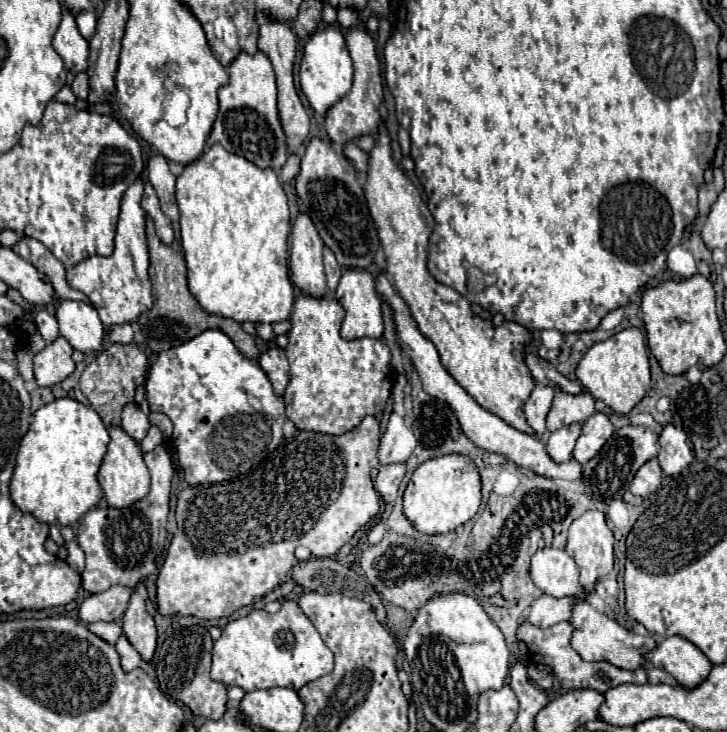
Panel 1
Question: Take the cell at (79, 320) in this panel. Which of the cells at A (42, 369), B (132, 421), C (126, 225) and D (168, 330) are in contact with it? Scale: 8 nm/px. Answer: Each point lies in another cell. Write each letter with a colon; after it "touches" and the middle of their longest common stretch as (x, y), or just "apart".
A: touches (67, 341)
B: apart
C: touches (98, 316)
D: apart

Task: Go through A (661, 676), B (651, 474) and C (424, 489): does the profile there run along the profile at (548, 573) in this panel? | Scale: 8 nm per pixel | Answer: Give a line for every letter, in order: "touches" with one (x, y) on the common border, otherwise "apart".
A: apart
B: apart
C: apart

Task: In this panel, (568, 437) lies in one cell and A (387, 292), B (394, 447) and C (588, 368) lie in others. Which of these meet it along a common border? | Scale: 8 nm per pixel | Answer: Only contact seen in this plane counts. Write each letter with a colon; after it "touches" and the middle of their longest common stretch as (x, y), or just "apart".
A: touches (551, 456)
B: apart
C: apart

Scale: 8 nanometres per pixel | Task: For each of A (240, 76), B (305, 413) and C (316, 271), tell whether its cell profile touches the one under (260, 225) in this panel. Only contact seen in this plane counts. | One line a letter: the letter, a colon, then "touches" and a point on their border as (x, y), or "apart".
A: touches (243, 157)
B: touches (291, 310)
C: touches (288, 255)

